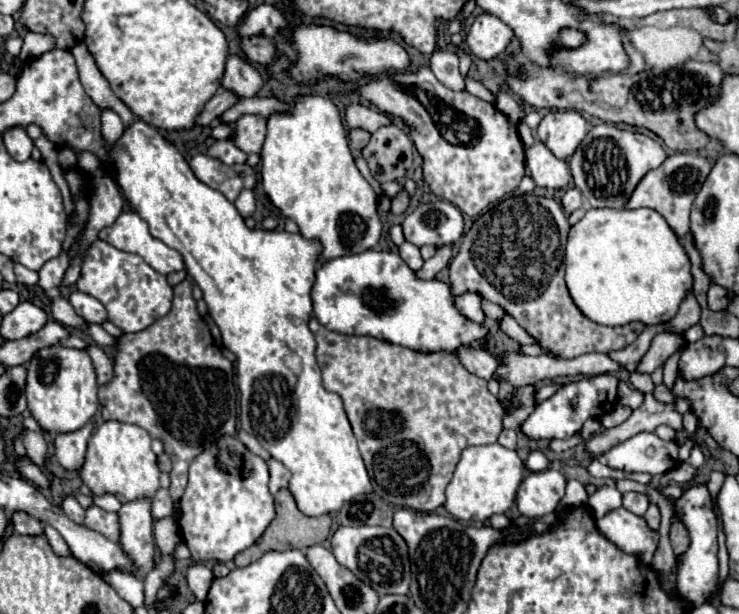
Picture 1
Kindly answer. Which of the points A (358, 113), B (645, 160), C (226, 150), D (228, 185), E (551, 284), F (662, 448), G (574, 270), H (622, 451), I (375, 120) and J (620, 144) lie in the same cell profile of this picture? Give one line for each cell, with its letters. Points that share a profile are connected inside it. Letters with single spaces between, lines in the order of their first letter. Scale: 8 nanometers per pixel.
A I
B J
C
D
E
F H
G

